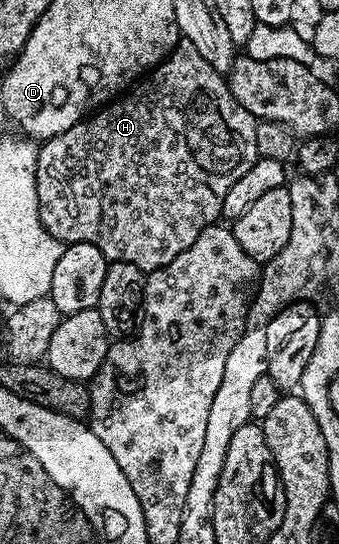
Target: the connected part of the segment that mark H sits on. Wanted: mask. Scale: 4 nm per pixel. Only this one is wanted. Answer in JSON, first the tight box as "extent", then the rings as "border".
{"extent":[35,38,259,273],"border":[[[180,38],[170,55],[126,94],[38,148],[35,180],[41,225],[64,245],[97,245],[112,263],[128,262],[144,273],[161,269],[222,216],[225,193],[259,158],[256,122],[233,97],[228,80],[201,57],[192,41]]]}

